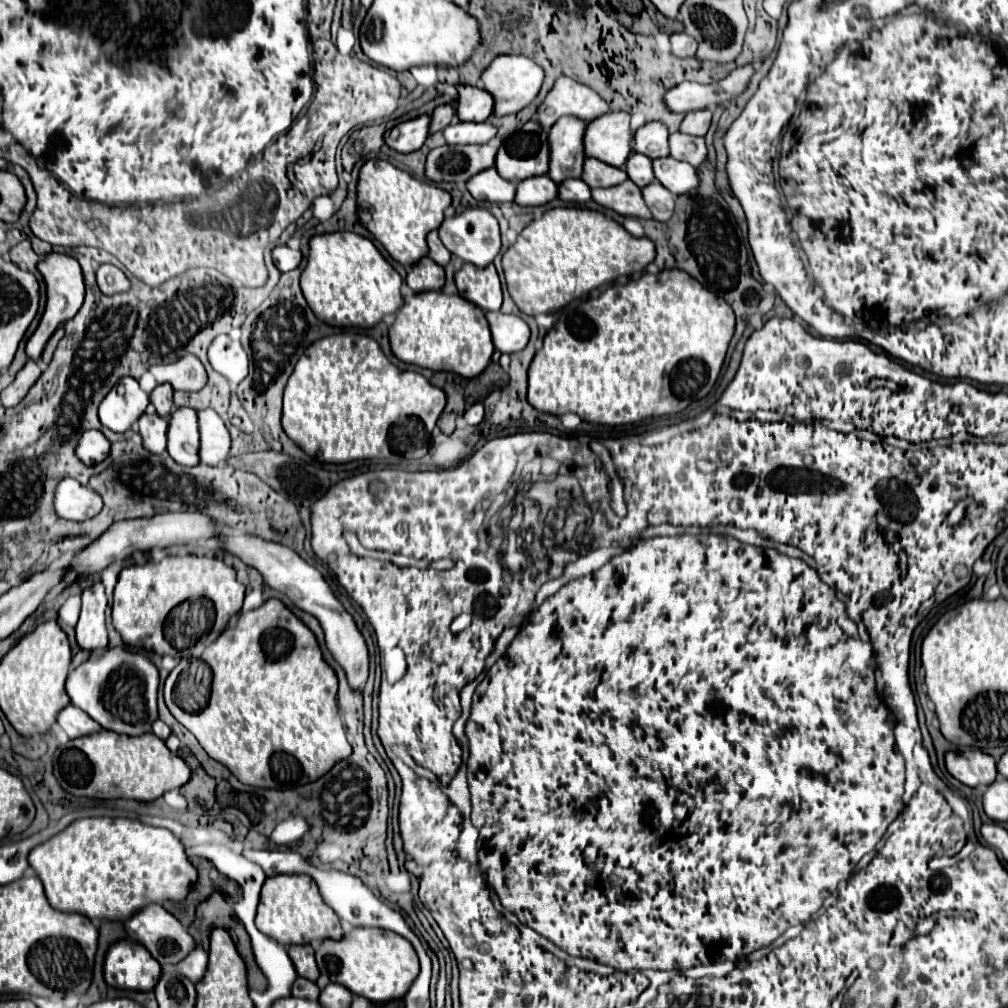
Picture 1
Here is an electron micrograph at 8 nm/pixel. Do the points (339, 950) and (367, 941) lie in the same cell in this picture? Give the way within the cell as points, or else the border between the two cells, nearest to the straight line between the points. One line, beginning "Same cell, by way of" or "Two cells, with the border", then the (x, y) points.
Same cell, by way of (356, 951)

